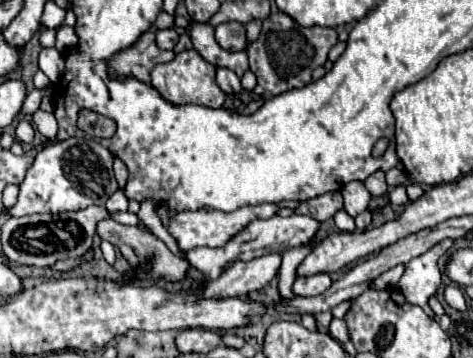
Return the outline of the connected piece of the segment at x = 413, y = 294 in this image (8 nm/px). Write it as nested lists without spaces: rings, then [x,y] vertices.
[[[445,239],[437,247],[431,247],[427,253],[411,259],[405,267],[403,277],[397,283],[397,289],[409,299],[413,305],[421,305],[423,311],[431,318],[435,316],[429,307],[429,297],[435,295],[437,287],[441,285],[441,269],[439,269],[439,259],[443,253],[449,251],[449,247],[455,241]]]

